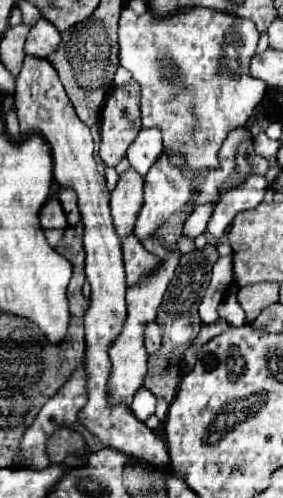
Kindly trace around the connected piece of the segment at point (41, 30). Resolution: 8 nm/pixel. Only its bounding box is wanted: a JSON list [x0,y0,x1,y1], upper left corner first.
[26,18,62,58]

